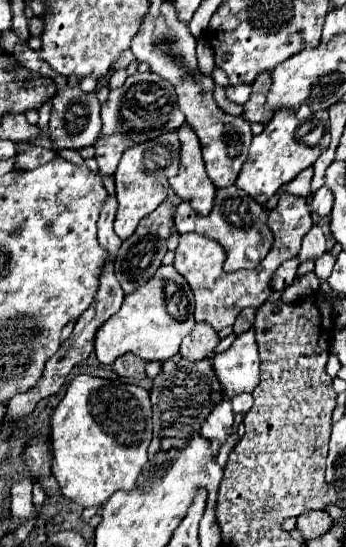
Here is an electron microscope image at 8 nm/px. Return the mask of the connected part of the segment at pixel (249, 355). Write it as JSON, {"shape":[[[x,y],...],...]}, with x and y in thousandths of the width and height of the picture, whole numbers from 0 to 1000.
{"shape":[[[734,601],[699,609],[682,616],[665,638],[630,645],[613,656],[613,675],[653,726],[728,718],[746,704],[746,634]]]}

